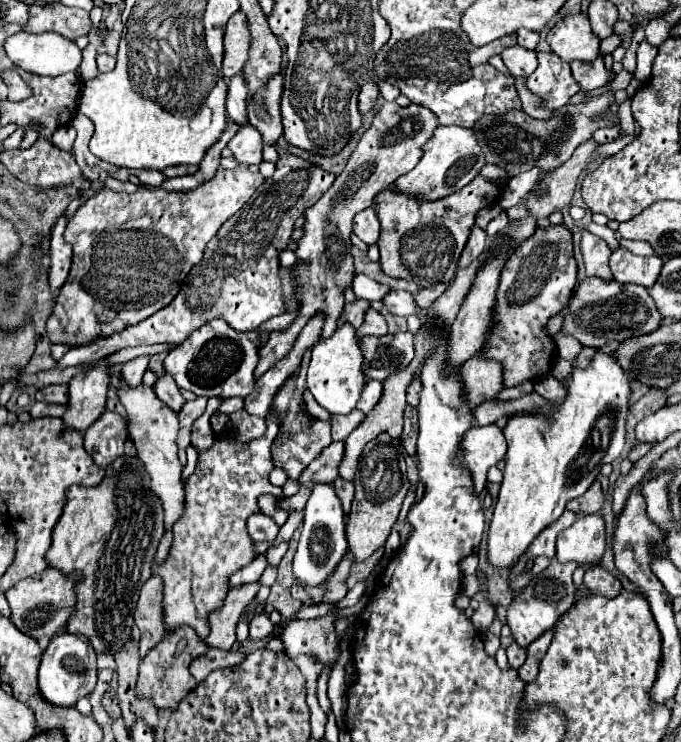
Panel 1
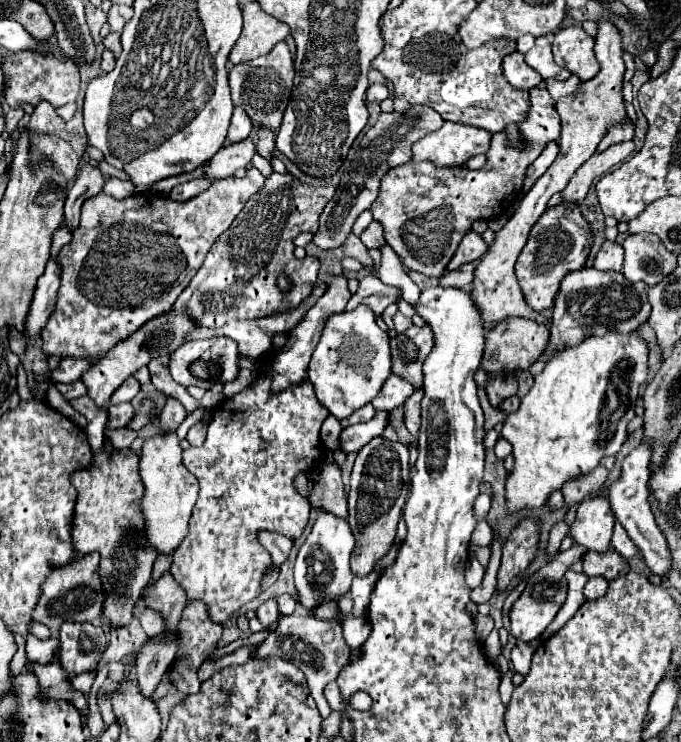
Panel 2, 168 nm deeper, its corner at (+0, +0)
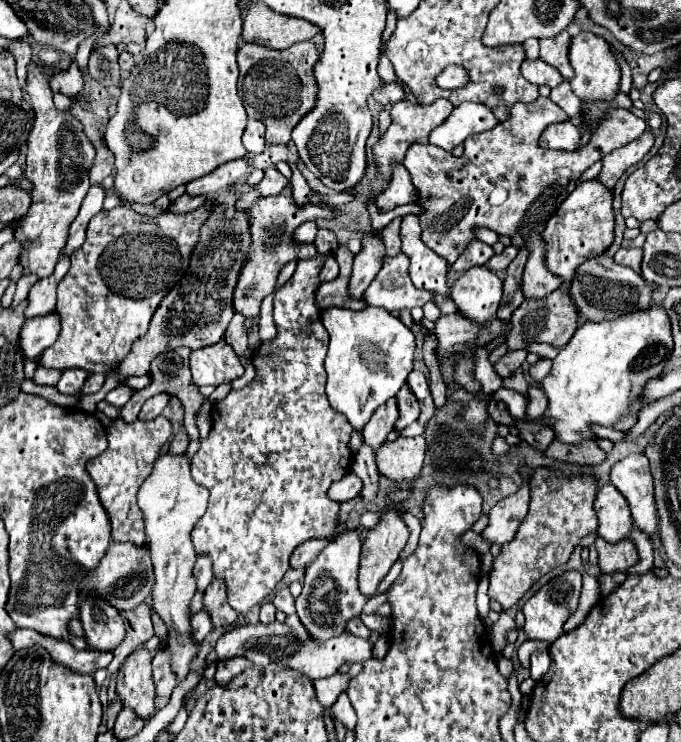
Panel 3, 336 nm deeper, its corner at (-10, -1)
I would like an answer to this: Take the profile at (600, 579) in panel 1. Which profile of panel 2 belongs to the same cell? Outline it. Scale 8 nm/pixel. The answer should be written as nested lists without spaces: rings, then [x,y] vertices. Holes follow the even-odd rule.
[[[588,552],[588,554],[584,554],[582,562],[584,562],[584,574],[588,578],[602,576],[608,582],[612,582],[614,578],[618,578],[630,570],[626,560],[616,552],[604,552],[604,554]]]

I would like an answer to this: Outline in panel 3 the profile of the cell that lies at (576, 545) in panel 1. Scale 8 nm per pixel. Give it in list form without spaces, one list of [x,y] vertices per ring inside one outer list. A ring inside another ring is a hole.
[[[612,483],[600,487],[596,503],[594,503],[596,515],[598,515],[598,535],[610,543],[616,543],[624,537],[628,537],[632,529],[632,513],[628,507],[628,501]]]

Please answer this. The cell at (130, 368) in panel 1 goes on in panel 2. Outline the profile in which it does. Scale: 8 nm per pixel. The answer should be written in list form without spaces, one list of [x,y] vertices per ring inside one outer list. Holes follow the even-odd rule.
[[[130,376],[130,378],[128,378],[126,382],[122,382],[122,386],[112,394],[110,402],[112,402],[112,404],[130,402],[130,400],[138,394],[138,390],[140,390],[140,382],[138,382],[134,376]]]

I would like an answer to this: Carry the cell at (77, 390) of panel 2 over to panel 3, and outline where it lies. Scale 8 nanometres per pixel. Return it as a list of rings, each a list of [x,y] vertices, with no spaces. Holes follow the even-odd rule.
[[[90,375],[86,379],[84,387],[82,387],[82,393],[96,393],[96,391],[100,391],[104,381],[106,381],[106,375]]]

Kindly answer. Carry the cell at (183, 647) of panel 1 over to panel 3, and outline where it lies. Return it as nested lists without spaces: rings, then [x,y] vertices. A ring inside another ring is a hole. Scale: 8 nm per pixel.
[[[214,579],[204,597],[204,609],[210,613],[214,627],[218,625],[234,625],[238,619],[238,613],[228,605],[226,601],[226,587],[220,583],[220,579]]]

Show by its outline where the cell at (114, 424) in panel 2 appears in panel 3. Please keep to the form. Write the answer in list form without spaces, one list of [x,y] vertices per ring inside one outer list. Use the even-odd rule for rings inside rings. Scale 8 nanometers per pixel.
[[[158,393],[158,395],[150,397],[150,399],[144,403],[142,411],[140,411],[140,419],[156,419],[156,417],[164,411],[164,407],[168,405],[170,399],[172,399],[170,393]]]

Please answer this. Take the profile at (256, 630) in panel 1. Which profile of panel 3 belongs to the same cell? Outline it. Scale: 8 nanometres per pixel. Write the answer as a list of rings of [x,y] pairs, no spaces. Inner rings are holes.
[[[288,587],[280,589],[280,591],[274,595],[272,603],[276,605],[276,609],[278,609],[278,611],[284,611],[286,615],[296,613],[296,611],[294,611],[294,597],[292,597],[292,593],[290,593],[290,589],[288,589]]]

